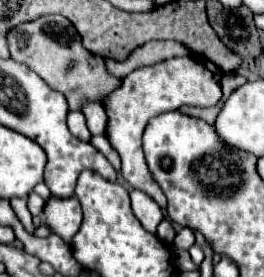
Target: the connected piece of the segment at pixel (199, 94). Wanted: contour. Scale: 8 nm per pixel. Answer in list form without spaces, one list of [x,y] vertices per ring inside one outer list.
[[[192,55],[174,57],[174,59],[166,59],[152,67],[140,67],[132,71],[128,77],[122,79],[122,87],[116,89],[104,101],[104,109],[108,113],[106,135],[112,147],[116,147],[116,151],[120,153],[124,179],[130,185],[134,185],[134,189],[140,189],[146,195],[150,195],[162,209],[166,209],[166,197],[160,185],[152,179],[152,173],[148,171],[146,159],[142,155],[142,133],[148,121],[160,113],[176,111],[182,105],[194,105],[194,107],[216,105],[222,97],[220,79],[222,79],[222,71],[208,59],[200,59]]]

